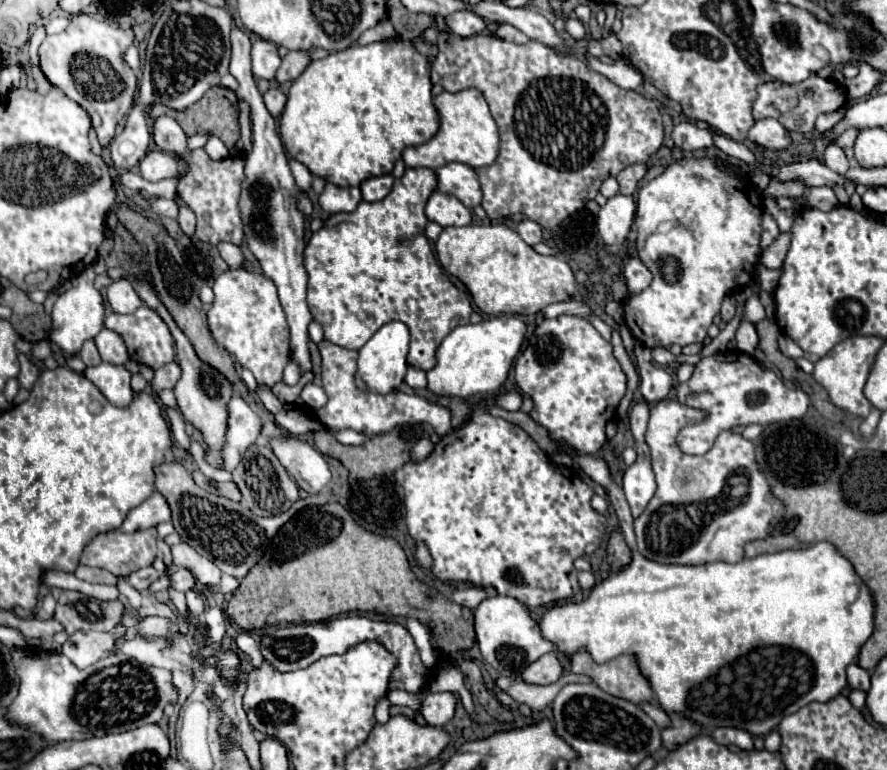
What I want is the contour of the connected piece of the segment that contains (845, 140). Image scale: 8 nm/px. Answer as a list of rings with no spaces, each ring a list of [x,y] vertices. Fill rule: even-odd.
[[[848,129],[848,131],[844,131],[844,133],[840,135],[840,139],[836,141],[836,143],[844,149],[844,153],[846,153],[846,157],[848,157],[848,161],[850,161],[850,165],[852,165],[852,167],[856,165],[856,161],[854,161],[854,151],[852,151],[856,135],[858,135],[858,131],[856,131],[856,129]]]

